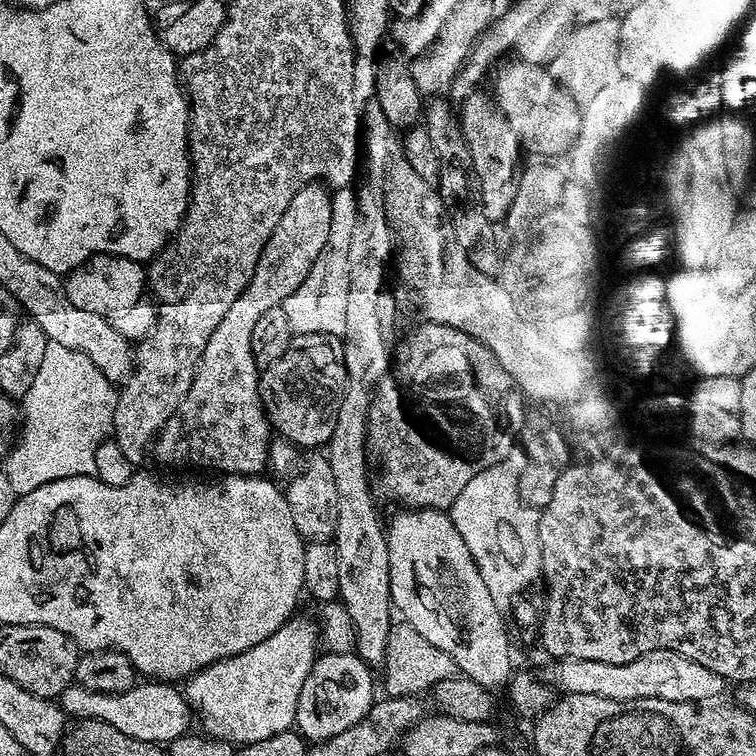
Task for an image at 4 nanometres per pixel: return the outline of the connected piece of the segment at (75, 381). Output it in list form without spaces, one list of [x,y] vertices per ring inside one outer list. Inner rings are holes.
[[[45,343],[42,362],[38,366],[38,374],[34,374],[34,383],[25,394],[22,407],[24,429],[16,440],[16,445],[8,452],[2,464],[2,471],[10,478],[17,496],[30,494],[30,490],[38,490],[46,482],[54,482],[71,476],[91,476],[95,473],[96,448],[106,440],[112,432],[114,406],[118,399],[118,388],[113,381],[98,370],[86,356],[78,350],[70,350],[70,346],[58,346]]]

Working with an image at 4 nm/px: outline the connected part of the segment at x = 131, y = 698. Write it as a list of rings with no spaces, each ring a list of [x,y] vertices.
[[[138,682],[123,694],[91,692],[73,683],[58,697],[58,703],[69,717],[101,720],[114,726],[114,730],[122,730],[122,734],[130,734],[130,738],[142,738],[142,742],[151,744],[167,746],[189,731],[190,705],[183,691],[172,682]]]

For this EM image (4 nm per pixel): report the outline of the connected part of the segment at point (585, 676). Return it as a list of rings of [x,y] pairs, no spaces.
[[[652,650],[630,663],[606,663],[585,660],[553,659],[542,673],[543,679],[553,689],[567,694],[598,694],[602,698],[615,700],[637,700],[638,698],[662,698],[674,702],[712,702],[726,688],[720,675],[707,670],[693,659],[677,651]]]

